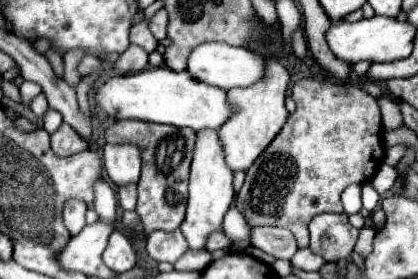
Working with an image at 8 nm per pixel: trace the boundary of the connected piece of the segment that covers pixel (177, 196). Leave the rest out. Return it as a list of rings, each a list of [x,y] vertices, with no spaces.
[[[120,120],[108,126],[106,142],[134,142],[142,148],[142,176],[138,182],[136,212],[142,220],[146,234],[154,230],[174,232],[176,228],[180,228],[188,202],[188,170],[192,162],[194,140],[196,132],[192,128],[176,128],[140,120]]]

